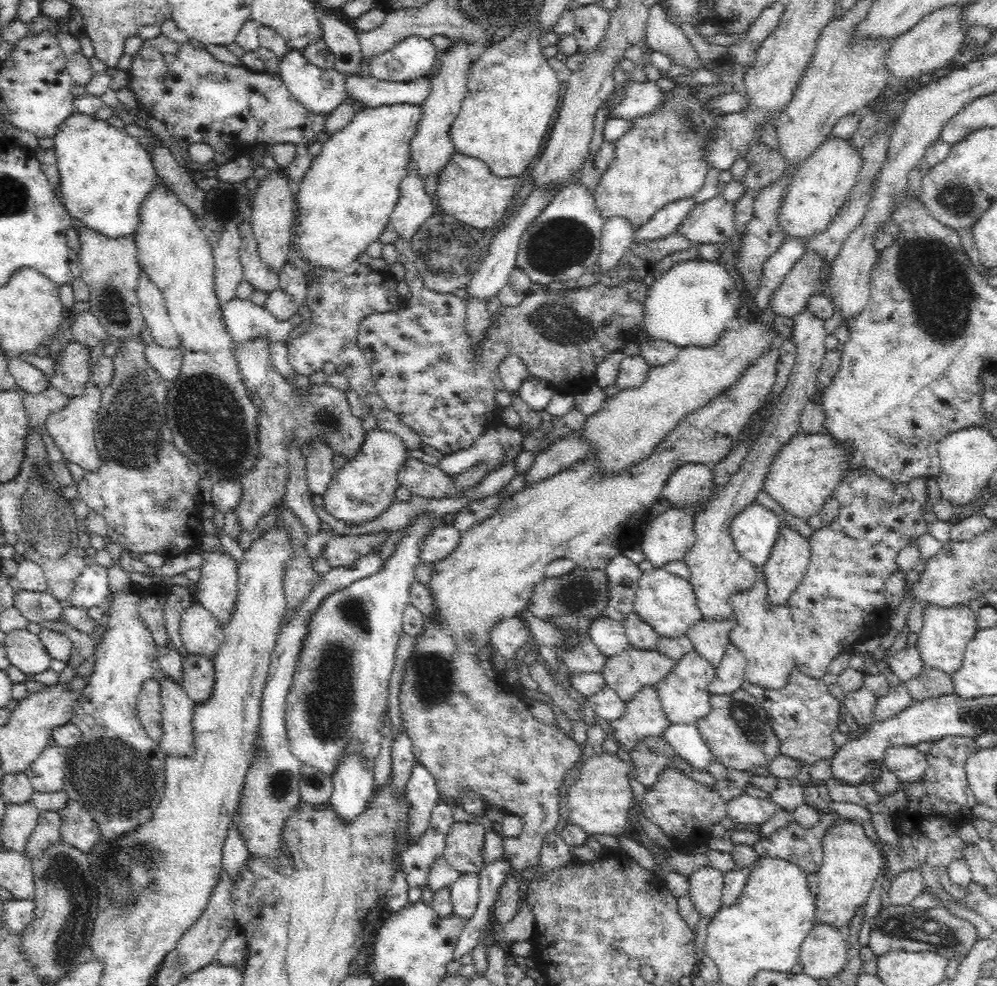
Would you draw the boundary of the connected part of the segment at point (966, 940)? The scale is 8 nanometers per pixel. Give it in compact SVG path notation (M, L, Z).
M889 904L872 920L869 947L876 956L884 956L890 950L929 951L950 961L953 957L963 960L979 940L973 923L952 915L944 906L916 909Z

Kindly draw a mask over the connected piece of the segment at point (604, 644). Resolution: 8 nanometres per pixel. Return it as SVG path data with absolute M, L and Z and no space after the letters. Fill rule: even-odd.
M602 616L589 626L590 639L607 657L616 656L629 644L621 622Z

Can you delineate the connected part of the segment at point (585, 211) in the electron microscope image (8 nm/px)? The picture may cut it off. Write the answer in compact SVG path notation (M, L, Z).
M576 181L575 184L564 186L519 238L516 268L528 275L534 284L547 287L580 278L586 268L597 264L603 222L591 191L584 184Z

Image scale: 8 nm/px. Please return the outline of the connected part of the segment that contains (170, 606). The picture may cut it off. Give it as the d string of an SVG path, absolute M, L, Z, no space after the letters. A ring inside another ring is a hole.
M179 584L169 585L170 594L164 604L164 622L166 625L166 633L172 645L178 649L180 655L184 657L188 652L182 644L179 633L179 623L181 614L195 603L193 591Z

